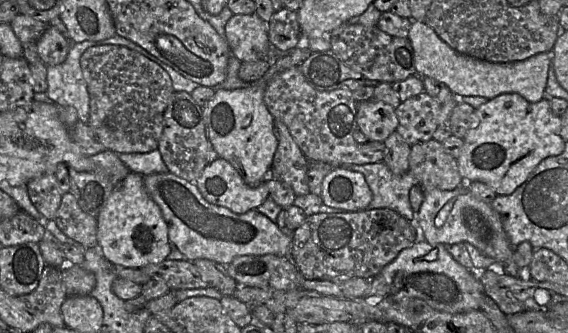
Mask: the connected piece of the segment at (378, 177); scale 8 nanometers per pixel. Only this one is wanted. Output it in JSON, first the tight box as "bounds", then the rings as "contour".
{"bounds":[349,162,418,225],"contour":[[[384,162],[349,167],[365,176],[372,192],[372,200],[366,209],[387,208],[416,225],[416,214],[410,204],[409,192],[414,185],[418,185],[418,181],[410,172],[396,175]]]}

